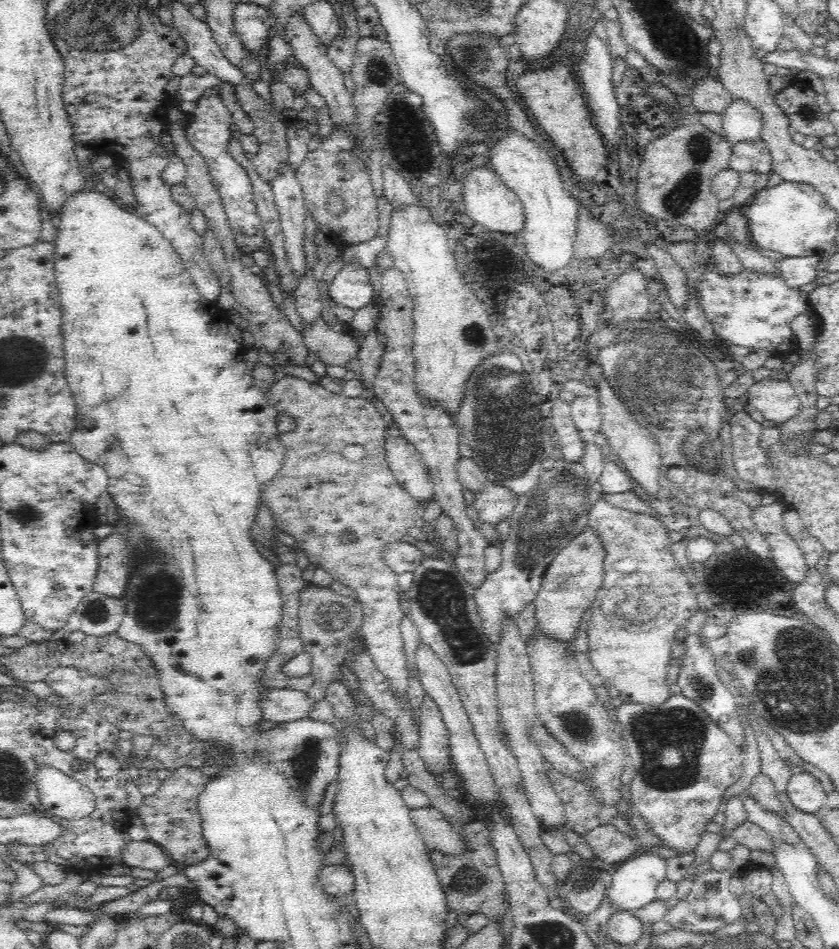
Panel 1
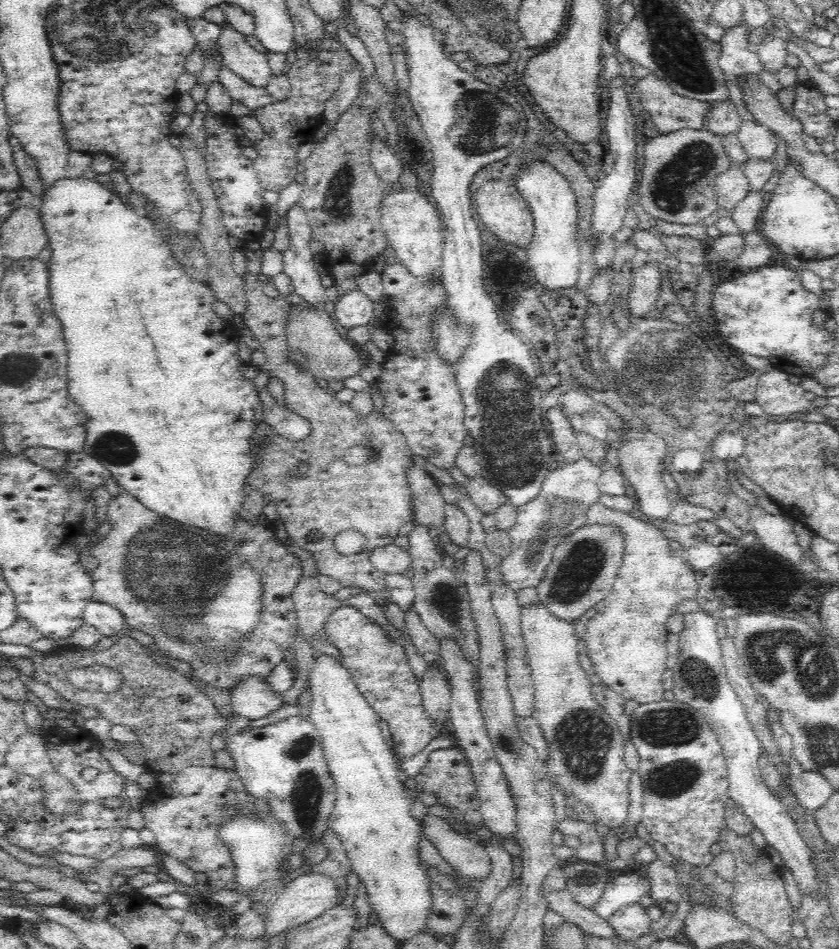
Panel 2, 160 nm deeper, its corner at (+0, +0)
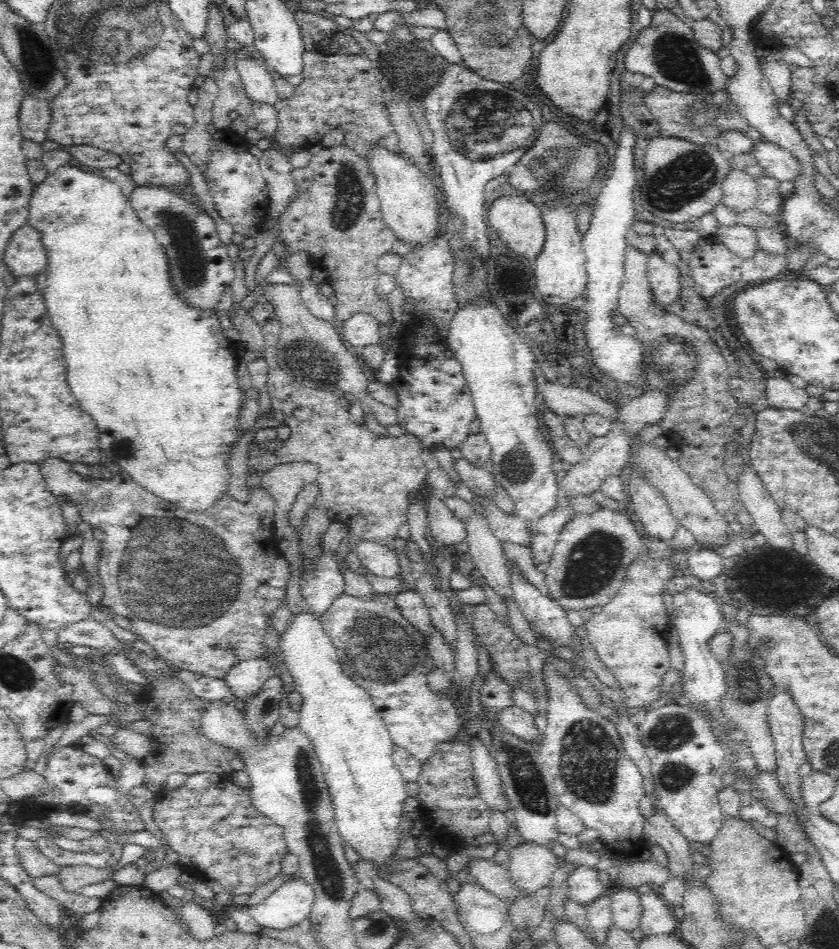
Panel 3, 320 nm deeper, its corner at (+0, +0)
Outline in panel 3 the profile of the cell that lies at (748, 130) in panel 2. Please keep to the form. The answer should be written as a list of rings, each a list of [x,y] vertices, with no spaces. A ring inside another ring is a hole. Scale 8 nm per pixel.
[[[770,142],[756,143],[752,156],[760,163],[766,175],[774,178],[778,183],[795,183],[804,174],[796,157]]]

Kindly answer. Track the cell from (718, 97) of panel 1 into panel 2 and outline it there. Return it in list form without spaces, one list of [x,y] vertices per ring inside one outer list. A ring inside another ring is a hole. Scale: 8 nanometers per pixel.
[[[716,101],[711,103],[713,109],[706,121],[707,129],[715,136],[737,136],[742,126],[742,119],[738,115],[736,106],[732,101]]]

